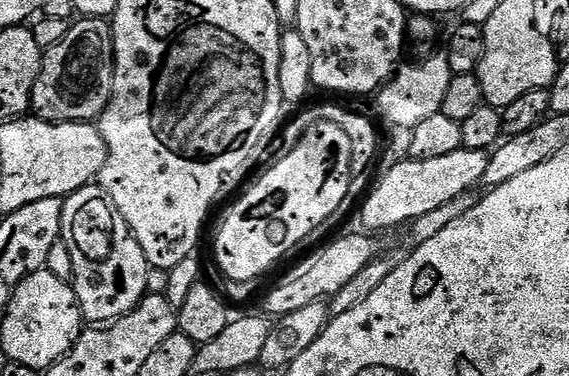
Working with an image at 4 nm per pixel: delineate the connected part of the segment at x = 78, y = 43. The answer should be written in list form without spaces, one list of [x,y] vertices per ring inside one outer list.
[[[76,19],[70,25],[65,34],[65,38],[61,38],[61,42],[57,42],[57,46],[46,49],[43,53],[43,65],[39,71],[37,82],[31,91],[31,106],[30,111],[34,113],[38,119],[50,120],[52,122],[91,122],[102,116],[104,110],[107,109],[107,104],[111,100],[111,91],[113,90],[113,82],[115,81],[115,43],[111,37],[111,25],[107,20],[84,20]]]

